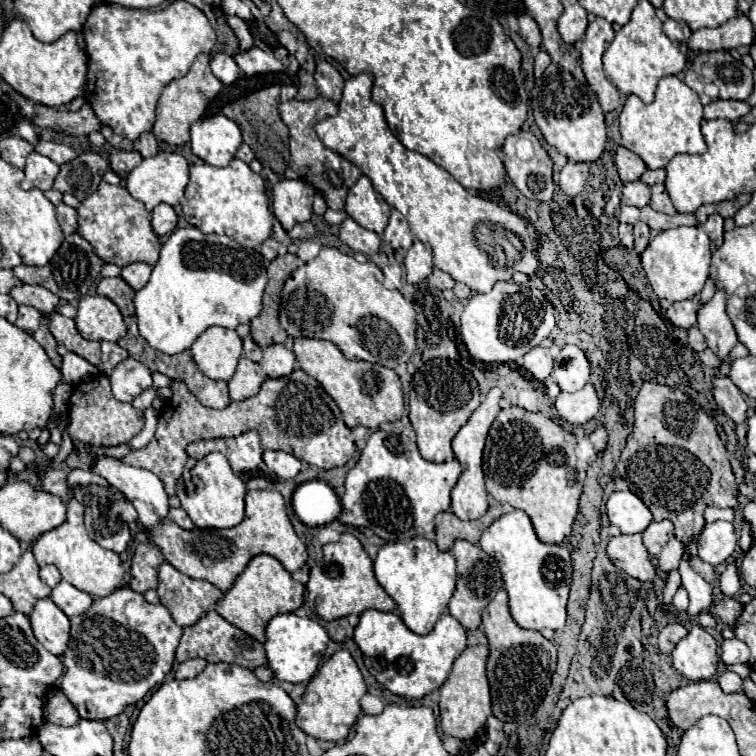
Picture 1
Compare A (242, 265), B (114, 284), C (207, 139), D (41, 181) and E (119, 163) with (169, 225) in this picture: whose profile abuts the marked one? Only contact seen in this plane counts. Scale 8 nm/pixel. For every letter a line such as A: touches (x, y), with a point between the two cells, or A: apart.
A: touches (171, 231)
B: apart
C: apart
D: apart
E: apart

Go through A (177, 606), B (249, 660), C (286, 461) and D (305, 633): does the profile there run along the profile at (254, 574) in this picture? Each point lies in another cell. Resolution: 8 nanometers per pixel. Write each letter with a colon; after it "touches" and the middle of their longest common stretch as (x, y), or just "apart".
A: touches (219, 600)
B: touches (237, 627)
C: apart
D: touches (271, 619)

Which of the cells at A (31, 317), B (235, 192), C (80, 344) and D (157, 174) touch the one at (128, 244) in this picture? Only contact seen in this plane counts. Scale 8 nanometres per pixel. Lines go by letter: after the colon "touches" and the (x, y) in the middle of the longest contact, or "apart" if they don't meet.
A: apart
B: apart
C: apart
D: touches (135, 198)

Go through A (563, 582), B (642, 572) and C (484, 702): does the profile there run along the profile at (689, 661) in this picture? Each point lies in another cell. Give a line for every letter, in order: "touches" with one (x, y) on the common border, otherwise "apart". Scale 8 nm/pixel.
A: apart
B: apart
C: apart

